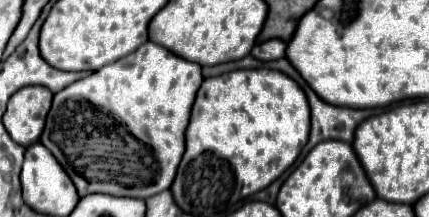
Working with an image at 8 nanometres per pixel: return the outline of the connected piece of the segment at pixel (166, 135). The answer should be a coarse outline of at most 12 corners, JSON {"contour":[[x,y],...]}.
{"contour":[[147,41],[53,97],[79,197],[171,187],[201,67]]}

